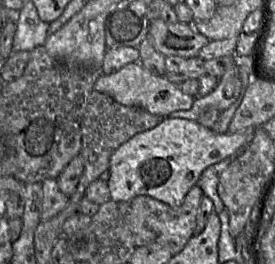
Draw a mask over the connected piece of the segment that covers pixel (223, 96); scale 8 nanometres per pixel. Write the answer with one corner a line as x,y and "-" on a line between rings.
236,64
229,67
220,78
217,87
205,96
195,97
194,103
189,110
172,112
169,118
182,118
196,121
199,114
208,108
216,108
224,111
229,108
239,97
242,83

